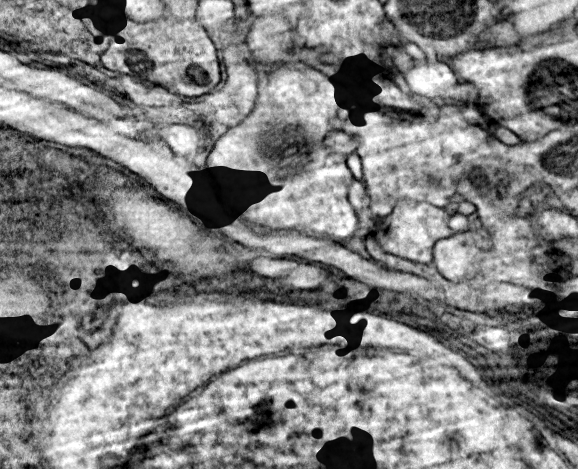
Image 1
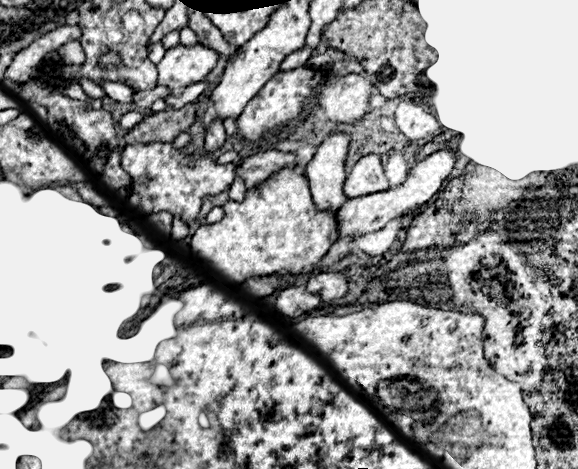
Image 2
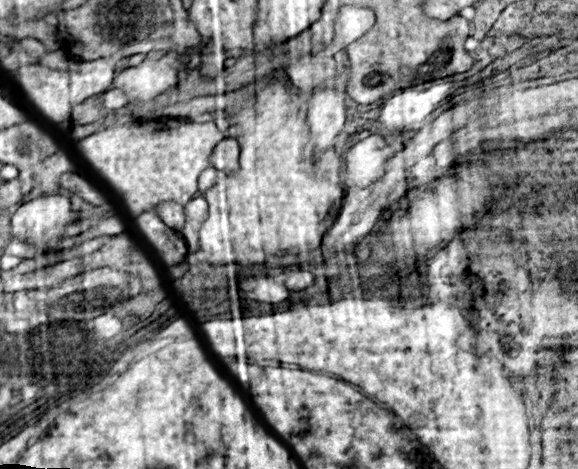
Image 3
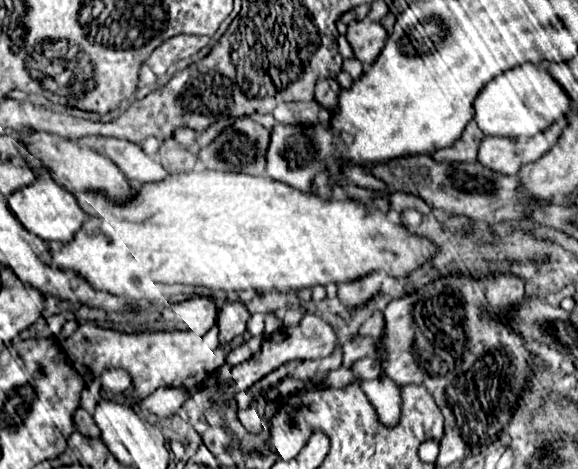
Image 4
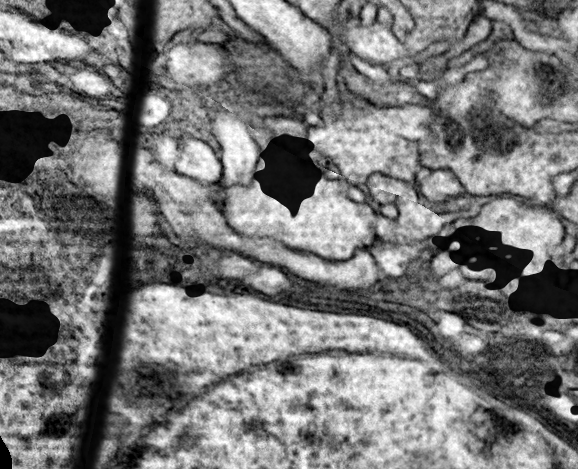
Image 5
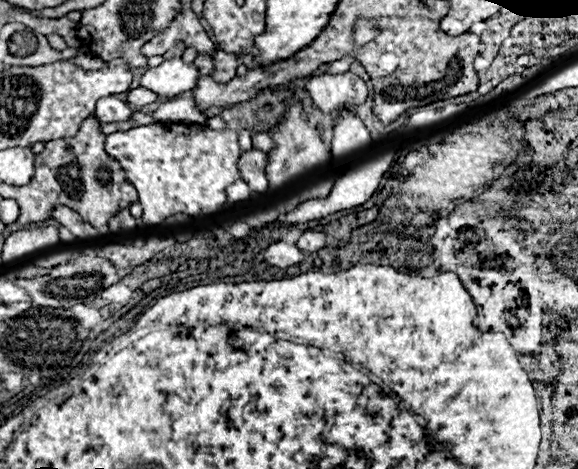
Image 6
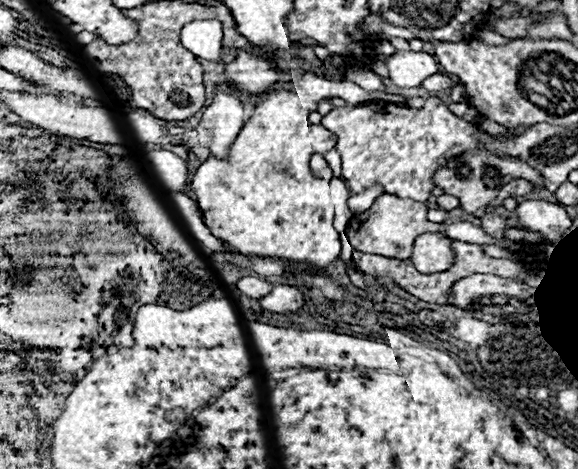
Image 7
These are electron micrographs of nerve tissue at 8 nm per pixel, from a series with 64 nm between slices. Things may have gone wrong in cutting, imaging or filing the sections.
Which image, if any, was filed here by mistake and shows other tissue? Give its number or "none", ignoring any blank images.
4

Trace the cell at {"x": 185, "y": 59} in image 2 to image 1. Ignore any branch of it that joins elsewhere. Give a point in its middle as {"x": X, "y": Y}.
{"x": 431, "y": 80}

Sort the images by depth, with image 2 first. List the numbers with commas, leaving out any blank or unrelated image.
2, 5, 6, 3, 7, 1

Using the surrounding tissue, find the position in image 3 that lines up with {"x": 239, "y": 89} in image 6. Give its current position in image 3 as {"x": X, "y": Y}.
{"x": 225, "y": 80}

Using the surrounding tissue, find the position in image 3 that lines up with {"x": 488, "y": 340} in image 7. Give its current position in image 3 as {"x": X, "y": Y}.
{"x": 86, "y": 338}

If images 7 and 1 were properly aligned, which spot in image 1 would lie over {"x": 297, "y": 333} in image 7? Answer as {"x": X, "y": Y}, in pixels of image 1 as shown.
{"x": 315, "y": 310}

